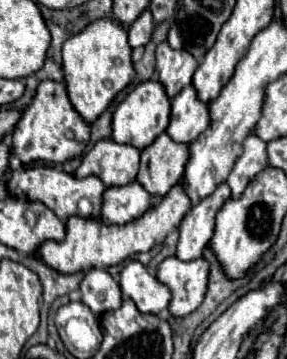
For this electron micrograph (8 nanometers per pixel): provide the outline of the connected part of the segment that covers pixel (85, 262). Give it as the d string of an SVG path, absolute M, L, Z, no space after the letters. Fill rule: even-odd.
M181 184L173 186L161 202L151 206L141 218L129 224L111 224L105 226L97 220L85 220L85 218L69 218L67 224L67 236L63 242L53 242L47 240L41 244L39 254L47 266L55 266L55 270L63 270L63 274L75 274L75 272L85 272L91 268L109 268L113 264L123 262L125 258L139 254L139 252L149 252L155 244L161 244L167 234L175 232L181 218L185 212L191 208L191 200L183 192Z

